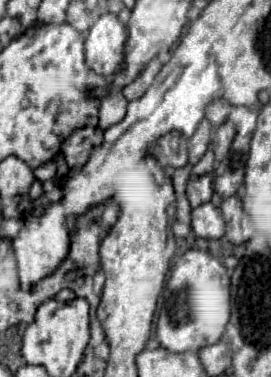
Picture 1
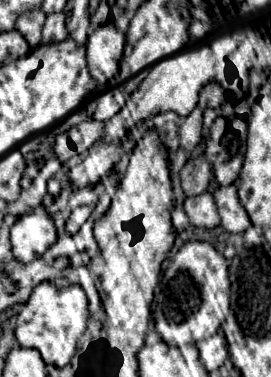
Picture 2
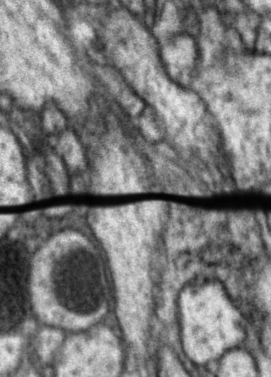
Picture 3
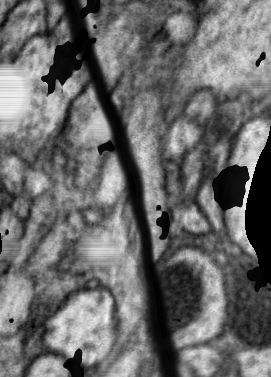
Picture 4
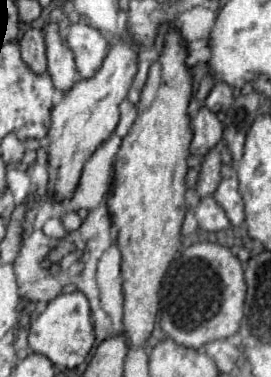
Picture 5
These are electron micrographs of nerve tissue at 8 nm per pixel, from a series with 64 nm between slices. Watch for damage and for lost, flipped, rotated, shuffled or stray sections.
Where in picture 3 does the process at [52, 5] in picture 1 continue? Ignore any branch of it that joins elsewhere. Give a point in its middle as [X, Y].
[233, 41]

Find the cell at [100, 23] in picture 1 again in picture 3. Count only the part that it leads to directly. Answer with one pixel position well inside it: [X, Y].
[179, 58]

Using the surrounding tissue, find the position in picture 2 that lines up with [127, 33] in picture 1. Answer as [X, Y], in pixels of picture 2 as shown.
[130, 40]

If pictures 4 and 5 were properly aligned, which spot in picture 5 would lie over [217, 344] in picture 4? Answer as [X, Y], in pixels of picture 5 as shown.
[233, 341]

